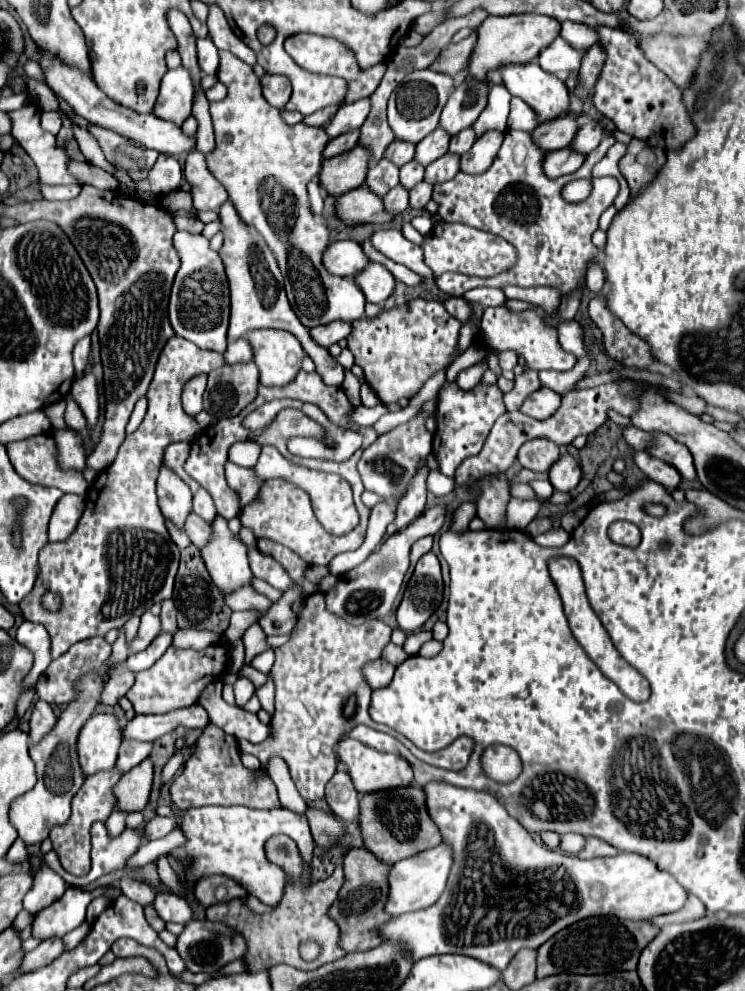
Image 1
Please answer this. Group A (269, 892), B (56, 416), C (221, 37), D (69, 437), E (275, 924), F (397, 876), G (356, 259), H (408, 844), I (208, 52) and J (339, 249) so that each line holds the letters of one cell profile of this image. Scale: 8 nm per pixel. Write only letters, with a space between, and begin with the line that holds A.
A
B
C
D
E
F
G J
H
I

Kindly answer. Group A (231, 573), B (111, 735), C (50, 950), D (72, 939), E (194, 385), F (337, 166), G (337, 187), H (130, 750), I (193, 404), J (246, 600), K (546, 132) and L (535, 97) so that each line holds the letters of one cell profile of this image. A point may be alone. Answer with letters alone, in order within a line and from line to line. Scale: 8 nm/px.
A
B
C
D
E I
F G
H
J
K
L

